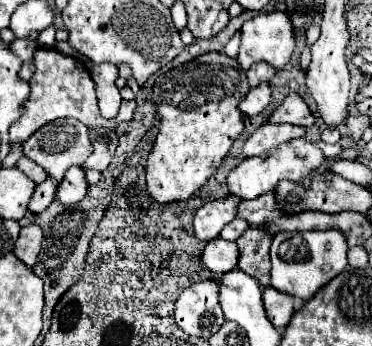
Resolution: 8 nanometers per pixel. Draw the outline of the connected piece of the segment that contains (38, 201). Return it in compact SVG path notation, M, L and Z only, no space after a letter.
M46 178L44 182L36 184L36 190L34 190L34 194L30 198L30 206L28 206L30 212L34 212L34 214L44 212L48 208L48 204L54 200L56 186L58 186L58 182L54 178Z

